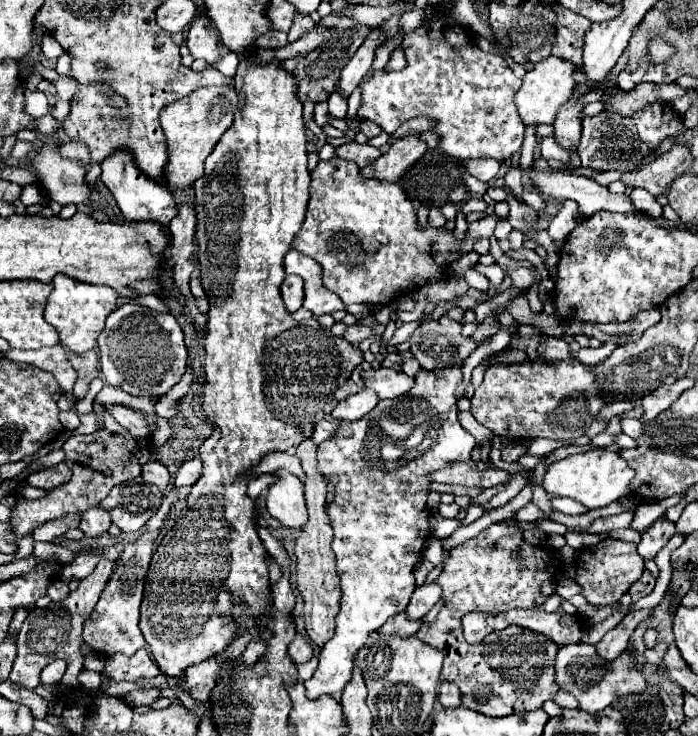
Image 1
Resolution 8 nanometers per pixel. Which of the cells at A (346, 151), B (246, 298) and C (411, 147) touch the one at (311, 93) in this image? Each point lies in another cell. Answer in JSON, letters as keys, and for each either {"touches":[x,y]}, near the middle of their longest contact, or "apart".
{"A":"apart","B":{"touches":[294,79]},"C":"apart"}

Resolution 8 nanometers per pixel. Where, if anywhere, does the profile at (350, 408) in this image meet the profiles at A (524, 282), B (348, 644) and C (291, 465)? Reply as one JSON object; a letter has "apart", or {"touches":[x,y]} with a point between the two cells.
{"A":"apart","B":{"touches":[371,409]},"C":"apart"}

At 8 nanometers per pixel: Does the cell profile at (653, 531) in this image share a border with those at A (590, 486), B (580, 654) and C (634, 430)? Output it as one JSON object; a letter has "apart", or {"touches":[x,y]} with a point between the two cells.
{"A":"apart","B":"apart","C":"apart"}

